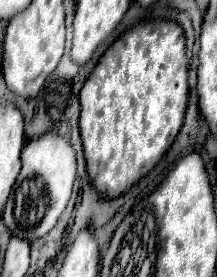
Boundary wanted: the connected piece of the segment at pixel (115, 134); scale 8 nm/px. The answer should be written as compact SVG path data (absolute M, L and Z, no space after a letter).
M156 20L138 24L124 32L100 58L94 74L86 80L80 92L80 134L84 144L86 168L94 188L108 200L116 200L142 176L146 176L172 146L182 128L188 102L188 64L184 30L176 22Z

